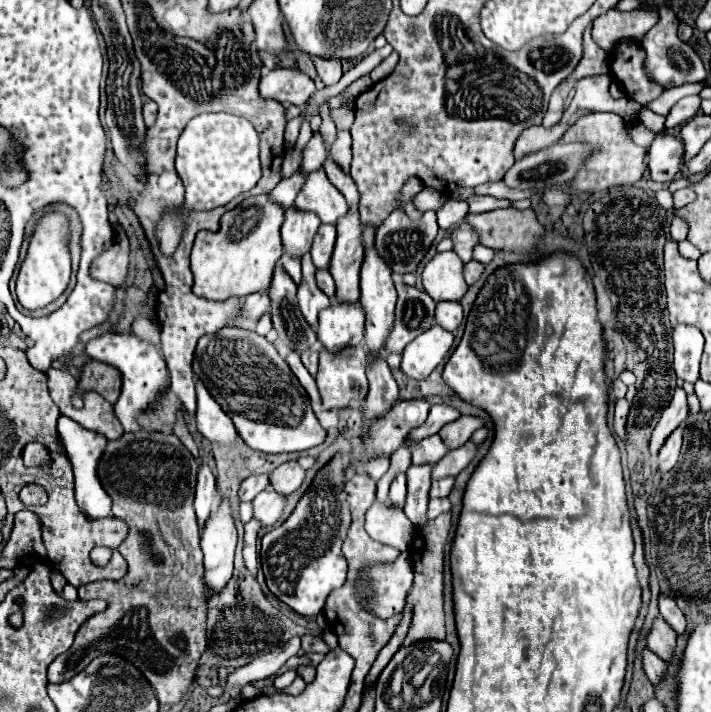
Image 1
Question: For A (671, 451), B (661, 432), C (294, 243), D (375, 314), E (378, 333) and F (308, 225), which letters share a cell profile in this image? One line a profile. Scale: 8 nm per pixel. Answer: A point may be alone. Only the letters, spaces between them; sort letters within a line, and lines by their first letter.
A
B
C F
D E

